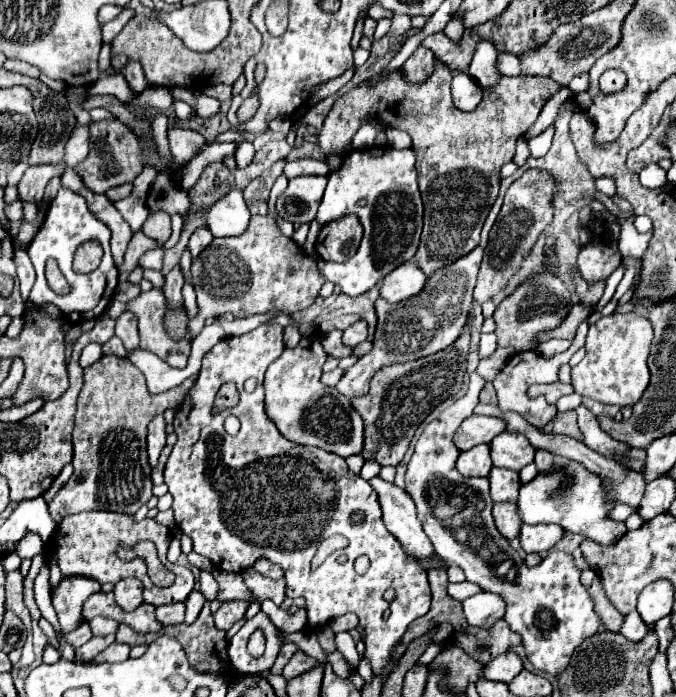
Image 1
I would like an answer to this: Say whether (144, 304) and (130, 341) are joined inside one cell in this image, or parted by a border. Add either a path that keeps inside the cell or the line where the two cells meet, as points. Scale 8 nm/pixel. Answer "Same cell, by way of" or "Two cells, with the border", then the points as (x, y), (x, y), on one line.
Two cells, with the border (116, 321), (122, 315), (123, 312), (133, 312), (136, 315), (137, 327), (139, 330), (139, 347)

